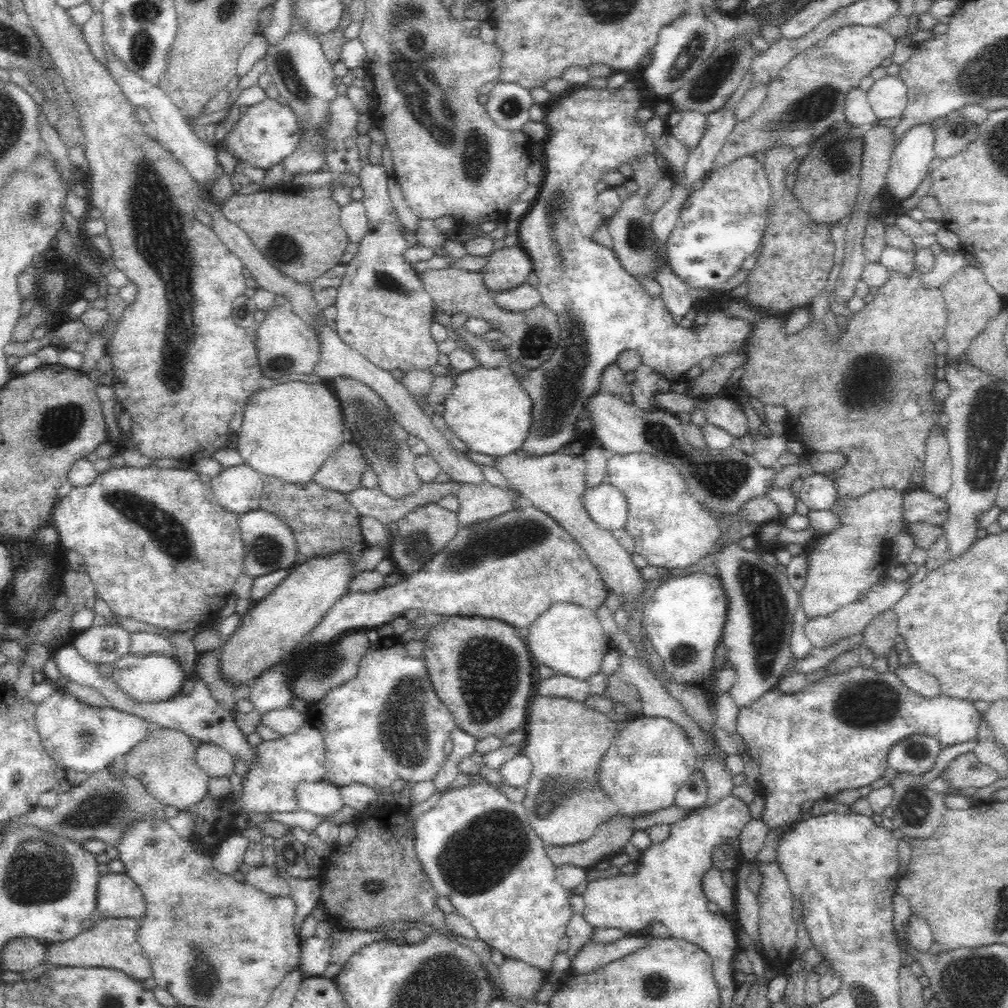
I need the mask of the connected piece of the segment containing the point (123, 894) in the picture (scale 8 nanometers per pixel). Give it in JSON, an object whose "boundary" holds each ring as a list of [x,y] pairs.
{"boundary":[[[108,872],[98,878],[96,915],[99,918],[135,918],[144,916],[146,904],[138,885],[126,873]]]}

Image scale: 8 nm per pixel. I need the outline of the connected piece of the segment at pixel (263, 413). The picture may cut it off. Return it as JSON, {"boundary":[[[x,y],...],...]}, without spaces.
{"boundary":[[[295,380],[274,384],[252,394],[244,408],[241,430],[237,433],[236,448],[245,463],[260,475],[275,476],[292,484],[313,481],[318,469],[343,442],[342,432],[345,426],[340,402],[330,392],[332,390],[322,386],[321,381]]]}

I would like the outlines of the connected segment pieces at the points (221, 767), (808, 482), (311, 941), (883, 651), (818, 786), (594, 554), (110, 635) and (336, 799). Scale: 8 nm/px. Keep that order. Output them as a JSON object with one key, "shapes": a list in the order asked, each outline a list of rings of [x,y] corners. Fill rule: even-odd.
{"shapes":[[[[202,743],[196,748],[196,763],[209,778],[222,778],[235,773],[233,756],[221,746]]],[[[814,473],[803,478],[798,501],[811,510],[833,510],[839,498],[837,484],[831,482],[826,475]]],[[[312,936],[301,940],[301,957],[299,968],[304,978],[322,977],[330,963],[331,945],[328,939]]],[[[888,609],[877,614],[864,628],[864,642],[861,646],[869,648],[874,658],[888,658],[888,653],[894,648],[898,634],[896,611]]],[[[858,663],[841,673],[832,673],[794,694],[784,694],[777,688],[768,690],[750,706],[738,710],[736,732],[748,745],[747,752],[760,767],[758,792],[764,797],[762,821],[770,830],[791,828],[799,820],[801,806],[806,800],[817,802],[824,796],[842,790],[857,790],[882,778],[889,768],[889,750],[910,734],[924,734],[936,738],[945,747],[976,738],[982,716],[974,703],[960,698],[938,695],[924,698],[906,687],[896,673],[878,673],[874,668]]],[[[517,451],[506,456],[496,456],[498,469],[508,484],[521,493],[523,501],[536,506],[536,509],[552,516],[588,554],[593,566],[602,575],[606,586],[618,596],[628,617],[632,617],[634,602],[646,590],[646,579],[633,564],[631,555],[620,546],[613,534],[603,530],[590,517],[586,509],[583,493],[585,492],[586,461],[581,455],[542,454],[542,456],[521,456]]],[[[100,626],[96,628],[90,628],[86,630],[84,633],[80,633],[75,636],[73,640],[70,641],[70,644],[76,647],[78,654],[89,662],[90,664],[112,664],[112,662],[116,662],[118,658],[122,658],[122,656],[126,656],[126,654],[130,653],[130,632],[127,632],[122,627],[118,626]]],[[[302,781],[295,786],[294,792],[298,809],[320,816],[334,814],[344,806],[339,786],[330,781]]]]}

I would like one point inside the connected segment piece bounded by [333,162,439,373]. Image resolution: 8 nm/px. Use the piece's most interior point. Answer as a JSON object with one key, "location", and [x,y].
{"location":[382,310]}

